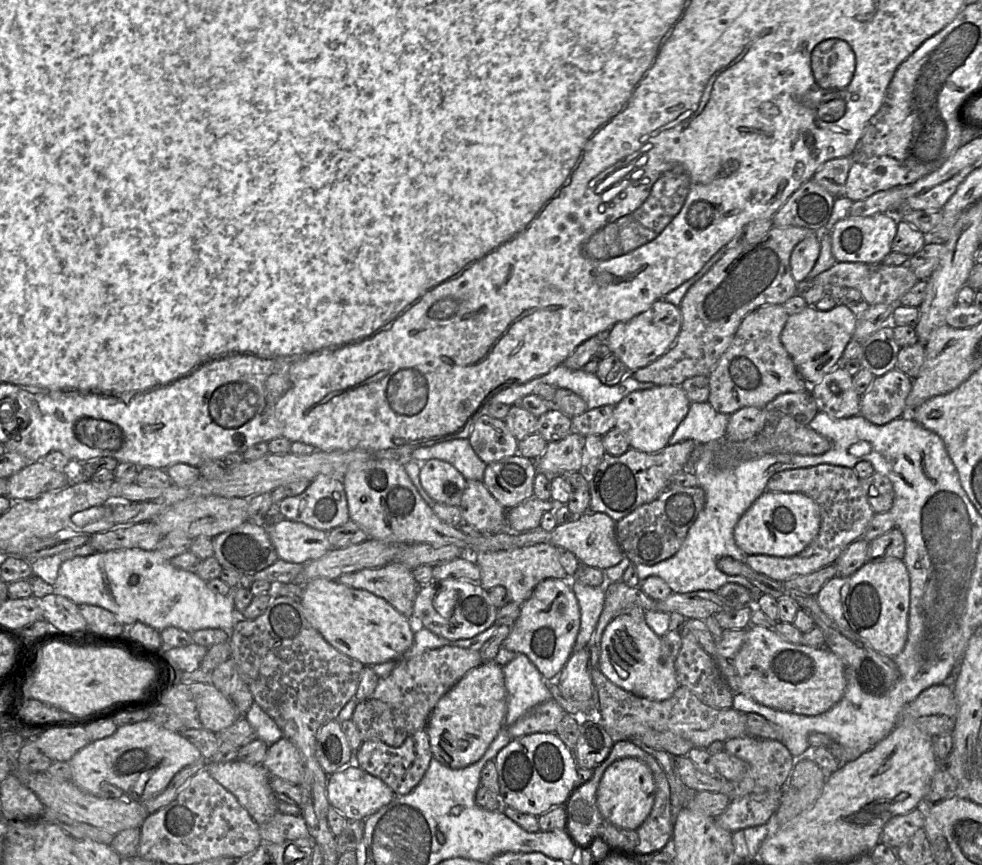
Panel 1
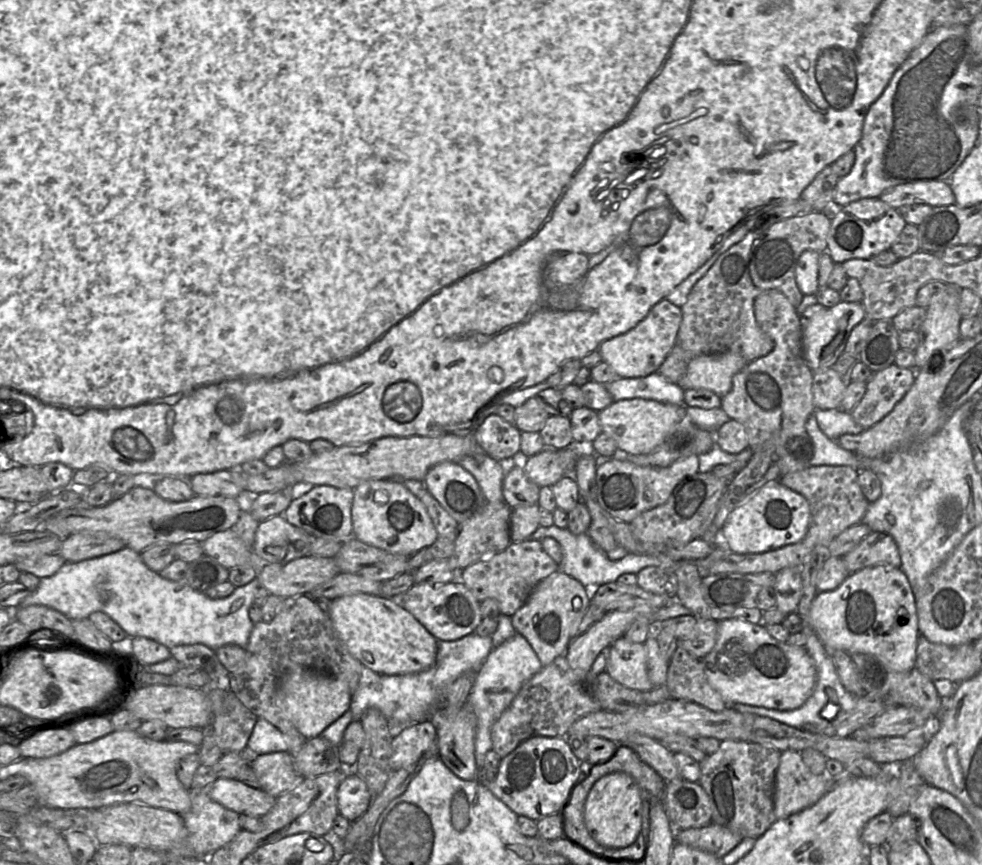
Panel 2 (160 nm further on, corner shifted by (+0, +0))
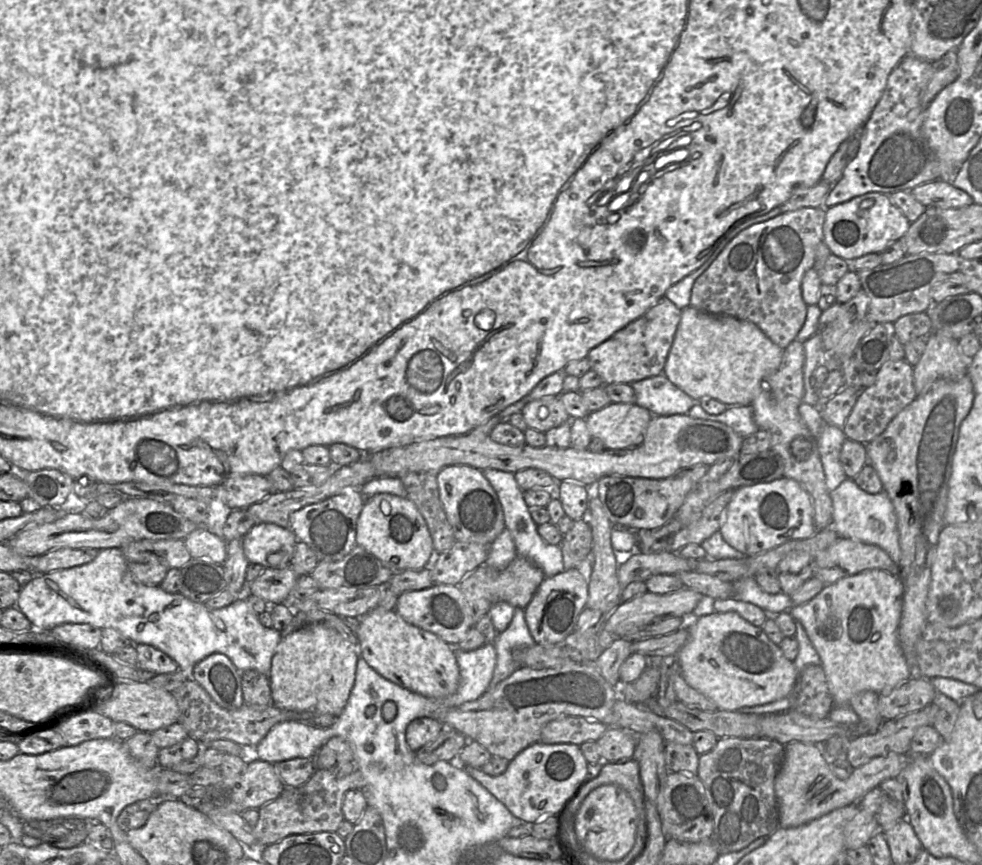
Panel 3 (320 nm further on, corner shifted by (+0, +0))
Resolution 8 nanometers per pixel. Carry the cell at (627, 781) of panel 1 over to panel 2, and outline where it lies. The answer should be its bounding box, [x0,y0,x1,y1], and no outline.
[584,772,642,848]

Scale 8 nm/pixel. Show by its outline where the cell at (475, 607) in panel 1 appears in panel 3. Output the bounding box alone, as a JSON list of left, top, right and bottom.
[395,584,472,646]

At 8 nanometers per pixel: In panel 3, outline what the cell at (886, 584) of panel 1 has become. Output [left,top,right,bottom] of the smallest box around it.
[789,569,911,705]

